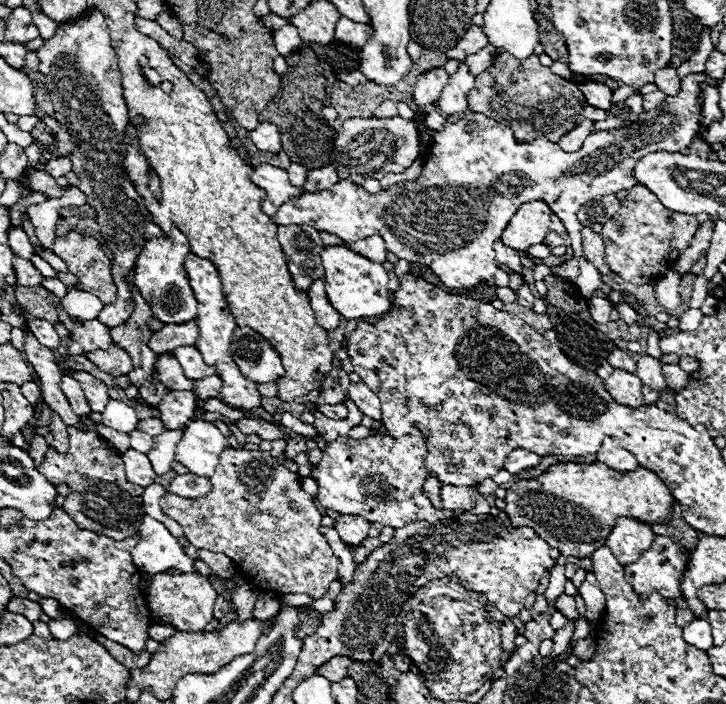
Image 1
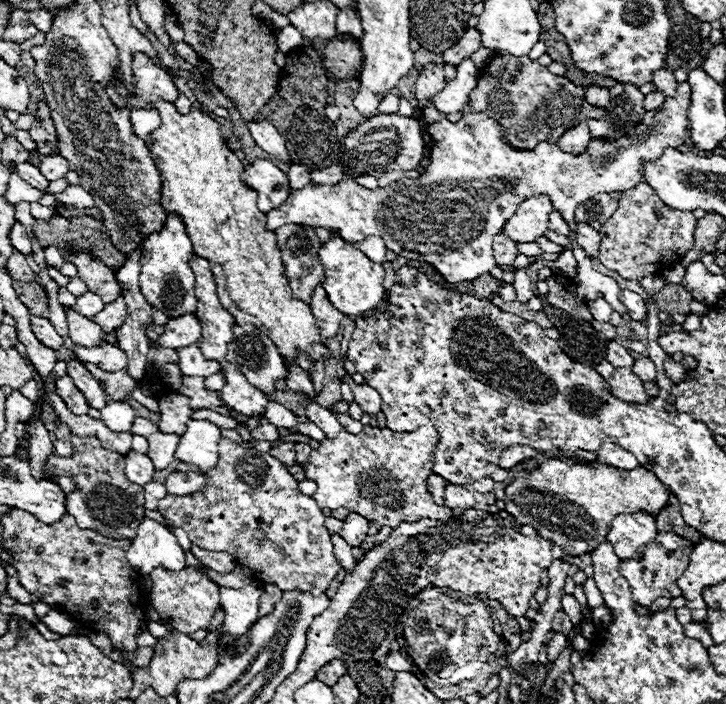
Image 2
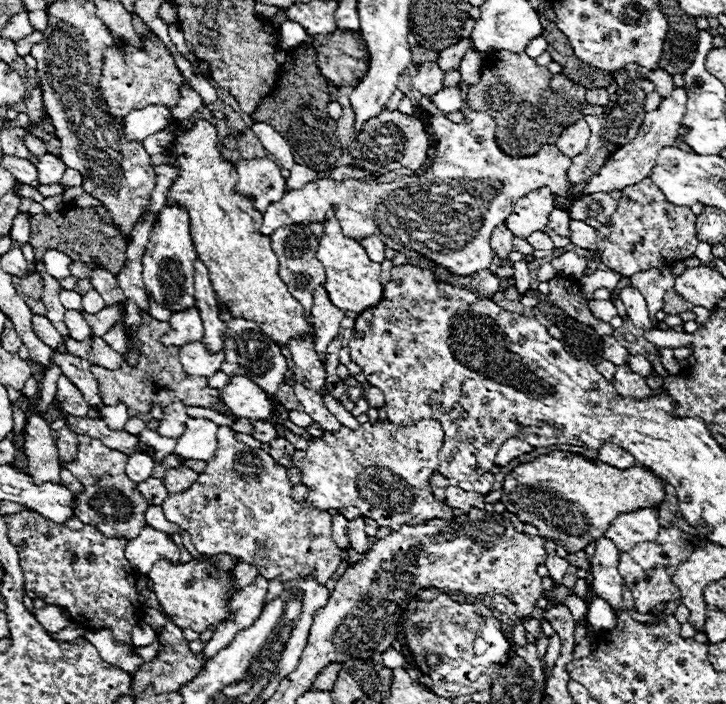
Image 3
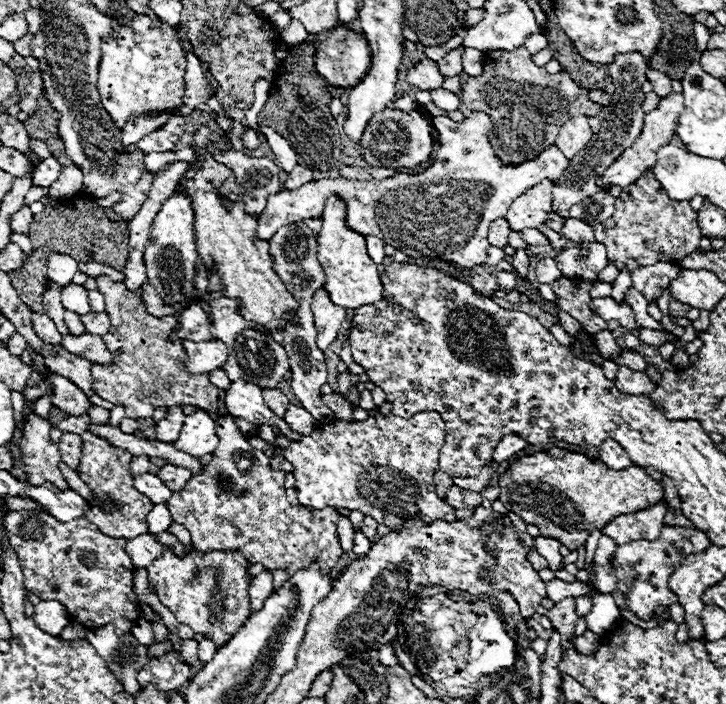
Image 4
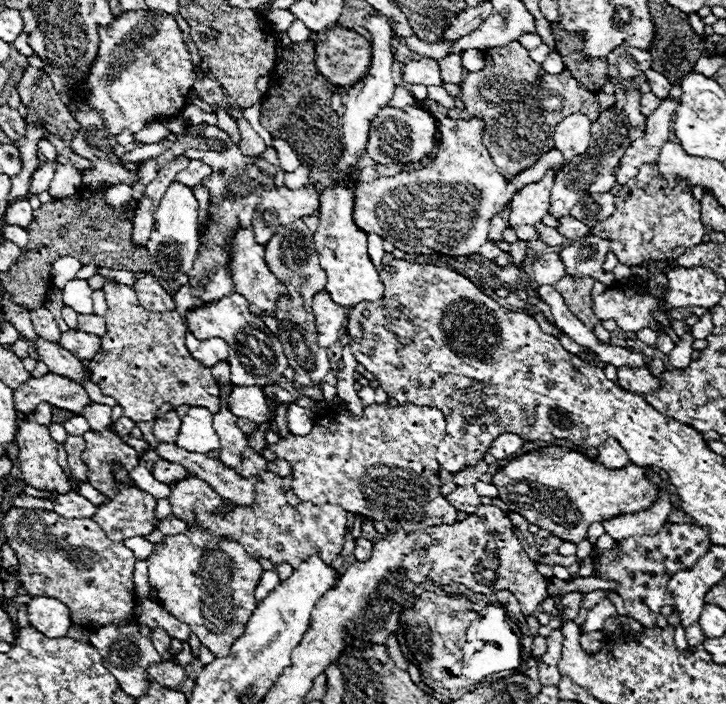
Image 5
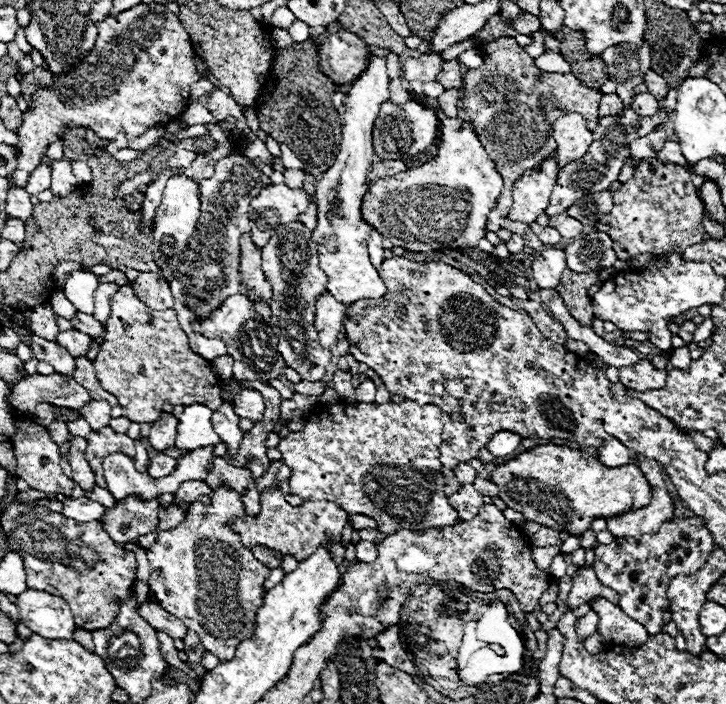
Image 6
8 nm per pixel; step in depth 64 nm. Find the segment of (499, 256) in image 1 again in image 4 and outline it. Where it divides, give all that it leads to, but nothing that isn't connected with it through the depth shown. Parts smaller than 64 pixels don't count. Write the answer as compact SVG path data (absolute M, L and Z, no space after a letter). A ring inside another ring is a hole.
M498 218L492 222L490 226L490 234L488 234L488 242L492 246L498 246L498 248L504 248L508 244L508 232L510 232L510 226L506 222L506 218Z

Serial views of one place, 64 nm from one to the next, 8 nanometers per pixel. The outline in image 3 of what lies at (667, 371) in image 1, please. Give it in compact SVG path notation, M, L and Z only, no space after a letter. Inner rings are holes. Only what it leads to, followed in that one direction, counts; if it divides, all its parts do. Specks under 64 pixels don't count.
M662 348L662 366L668 370L668 374L674 374L674 376L678 376L682 372L682 368L678 366L678 362L674 358L672 348Z

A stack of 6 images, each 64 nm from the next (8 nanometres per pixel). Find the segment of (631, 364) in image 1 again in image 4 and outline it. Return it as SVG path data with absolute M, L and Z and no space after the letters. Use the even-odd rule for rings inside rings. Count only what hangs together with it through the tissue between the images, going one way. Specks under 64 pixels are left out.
M610 330L596 332L594 338L596 338L596 346L598 346L598 350L602 352L604 358L608 358L608 356L616 356L616 352L620 352L620 346L616 344L616 340L614 340L614 336L612 336Z

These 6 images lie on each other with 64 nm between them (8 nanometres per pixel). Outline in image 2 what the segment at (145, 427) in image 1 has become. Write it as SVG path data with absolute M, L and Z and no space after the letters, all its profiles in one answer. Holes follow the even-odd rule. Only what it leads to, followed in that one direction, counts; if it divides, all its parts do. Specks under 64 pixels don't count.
M136 418L136 420L132 422L132 430L130 430L130 434L146 436L146 434L152 434L152 432L158 432L158 426L152 424L152 422L146 420L146 418Z

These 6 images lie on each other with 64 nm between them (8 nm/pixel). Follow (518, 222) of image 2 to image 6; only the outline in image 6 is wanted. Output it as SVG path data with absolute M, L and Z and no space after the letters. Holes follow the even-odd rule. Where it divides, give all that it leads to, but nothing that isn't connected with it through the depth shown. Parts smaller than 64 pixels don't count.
M554 158L544 160L540 168L528 168L512 186L512 206L508 218L524 224L536 222L536 218L548 208L556 180L558 164Z

